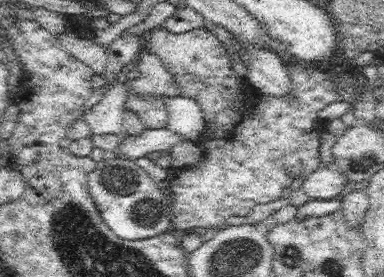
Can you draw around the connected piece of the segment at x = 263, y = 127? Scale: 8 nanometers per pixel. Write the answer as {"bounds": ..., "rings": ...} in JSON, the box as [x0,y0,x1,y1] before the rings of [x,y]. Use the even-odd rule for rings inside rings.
{"bounds":[148,27,367,234],"rings":[[[205,27],[173,34],[164,28],[152,29],[148,33],[148,47],[152,54],[159,56],[164,66],[174,75],[175,81],[180,85],[181,94],[193,98],[199,104],[204,120],[210,123],[206,127],[199,145],[203,146],[205,160],[196,167],[183,167],[177,172],[177,178],[167,182],[172,191],[172,217],[173,225],[177,227],[178,234],[190,228],[222,226],[229,216],[248,216],[256,204],[265,204],[281,199],[284,191],[291,186],[293,180],[309,178],[320,166],[319,150],[315,144],[319,132],[315,126],[324,122],[317,120],[317,112],[337,101],[352,103],[361,100],[361,94],[367,90],[365,85],[360,85],[356,78],[350,74],[335,74],[319,72],[300,65],[287,64],[291,78],[292,90],[289,96],[271,97],[259,96],[254,111],[251,114],[251,104],[247,104],[245,87],[246,79],[241,79],[232,70],[233,65],[220,42],[211,29]]]}

